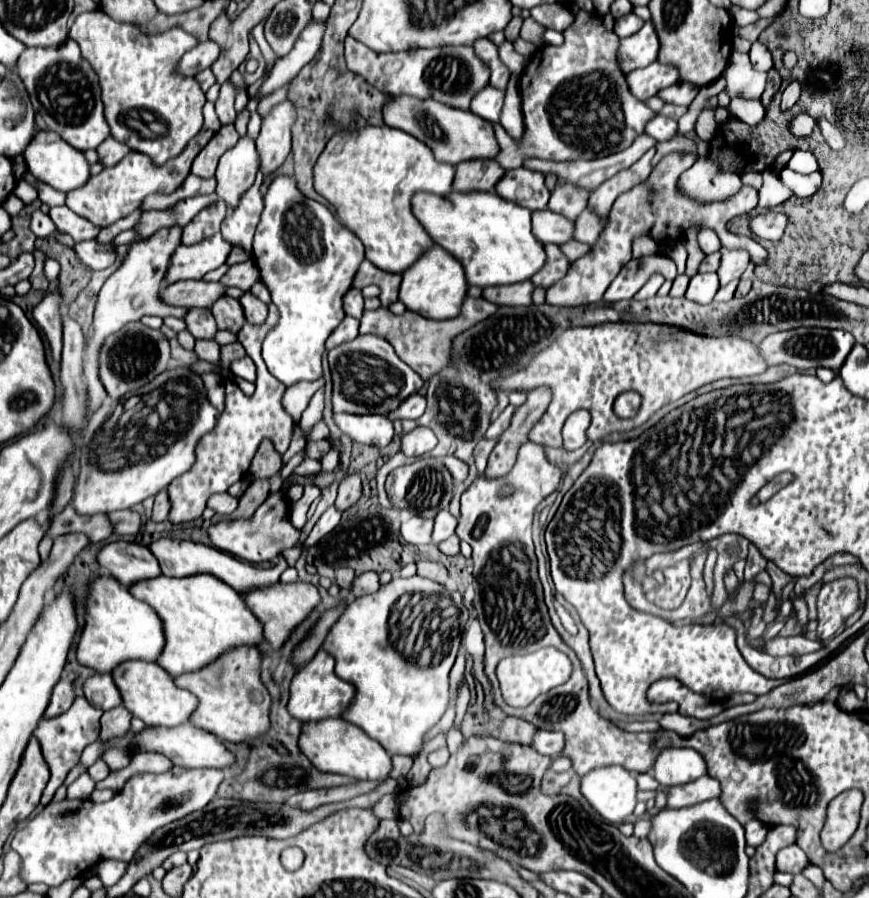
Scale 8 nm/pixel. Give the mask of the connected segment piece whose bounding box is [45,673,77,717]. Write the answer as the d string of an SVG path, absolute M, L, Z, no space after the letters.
M69 673L67 677L63 677L55 689L53 689L53 695L51 695L51 703L45 711L45 717L55 717L55 715L61 715L65 713L73 701L75 701L75 691L73 691L73 683L75 683L75 673Z

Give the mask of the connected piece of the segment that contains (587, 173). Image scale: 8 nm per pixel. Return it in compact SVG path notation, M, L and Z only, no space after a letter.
M641 133L641 137L637 137L631 147L627 147L619 153L611 153L601 159L565 161L565 163L525 159L523 167L529 167L529 169L541 171L541 173L555 173L559 181L571 181L585 189L595 189L605 179L613 177L621 169L626 169L636 163L655 143L657 141L653 141L653 137L649 137L647 133Z

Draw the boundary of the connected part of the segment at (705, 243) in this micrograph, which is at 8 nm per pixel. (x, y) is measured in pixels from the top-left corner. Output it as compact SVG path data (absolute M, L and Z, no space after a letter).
M701 229L699 231L699 245L701 245L703 253L707 253L707 255L713 253L713 251L717 251L721 247L717 233L713 233L711 229Z

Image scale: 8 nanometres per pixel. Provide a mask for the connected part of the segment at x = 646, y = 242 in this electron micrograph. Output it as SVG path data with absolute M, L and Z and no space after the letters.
M641 235L641 237L635 237L635 241L633 241L632 257L640 259L645 255L658 252L658 250L658 245L653 241L653 239L650 237L645 237L645 235Z

